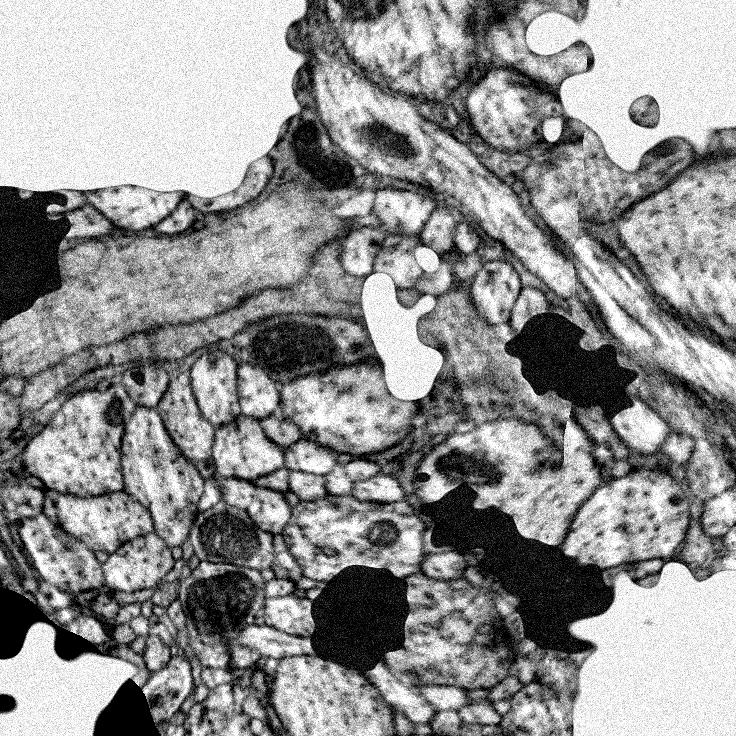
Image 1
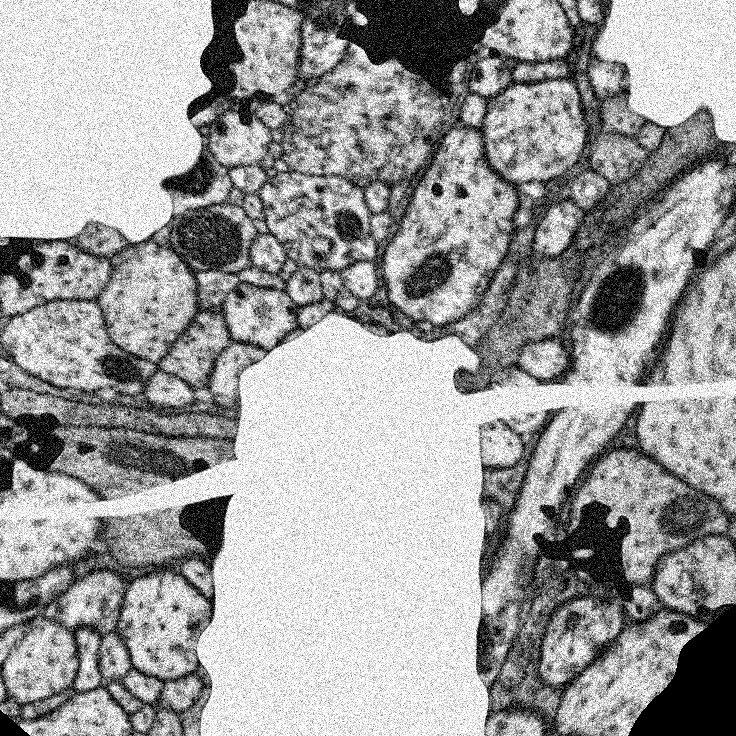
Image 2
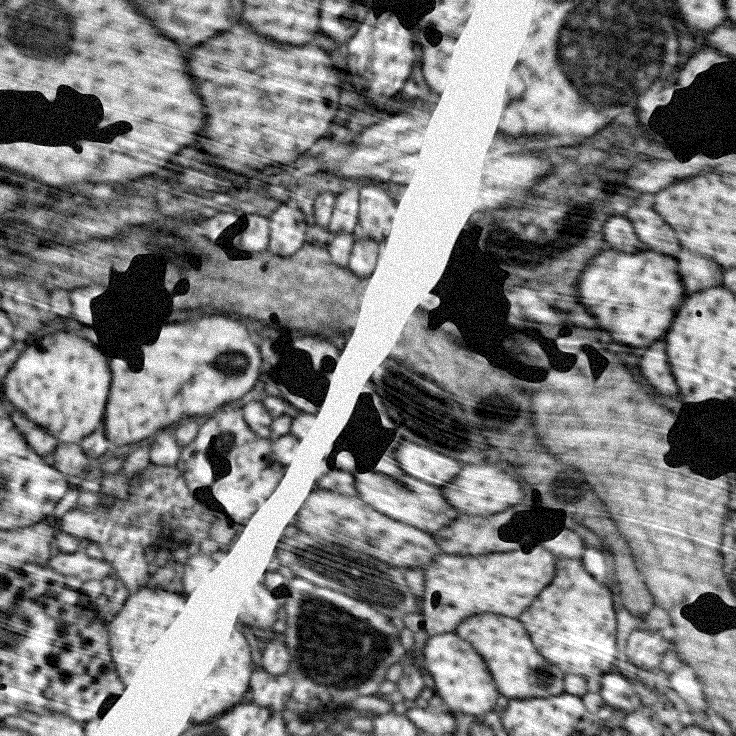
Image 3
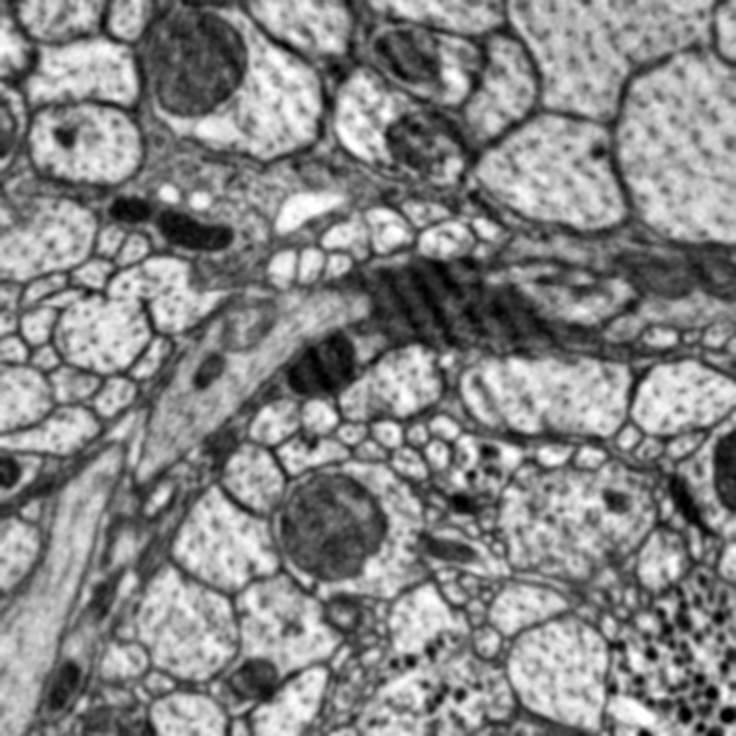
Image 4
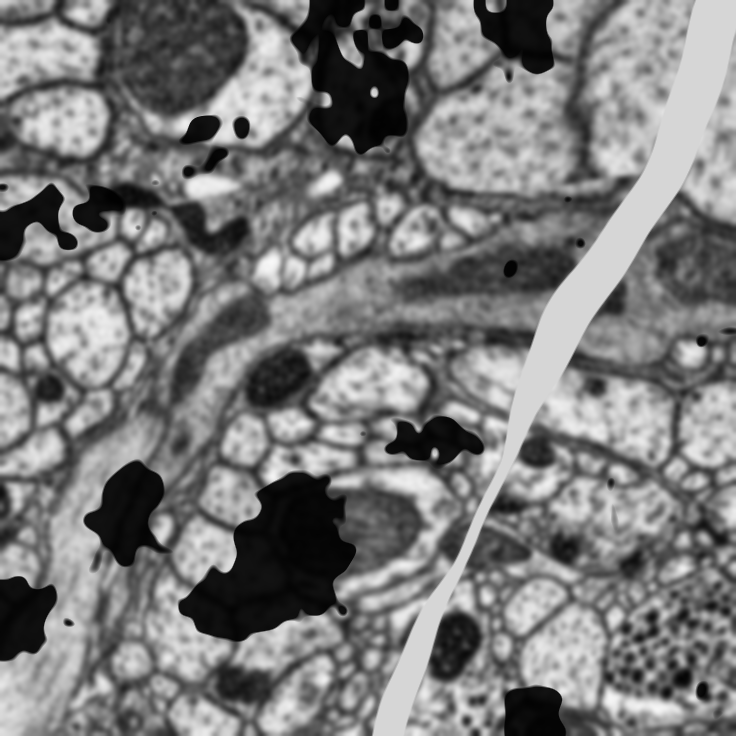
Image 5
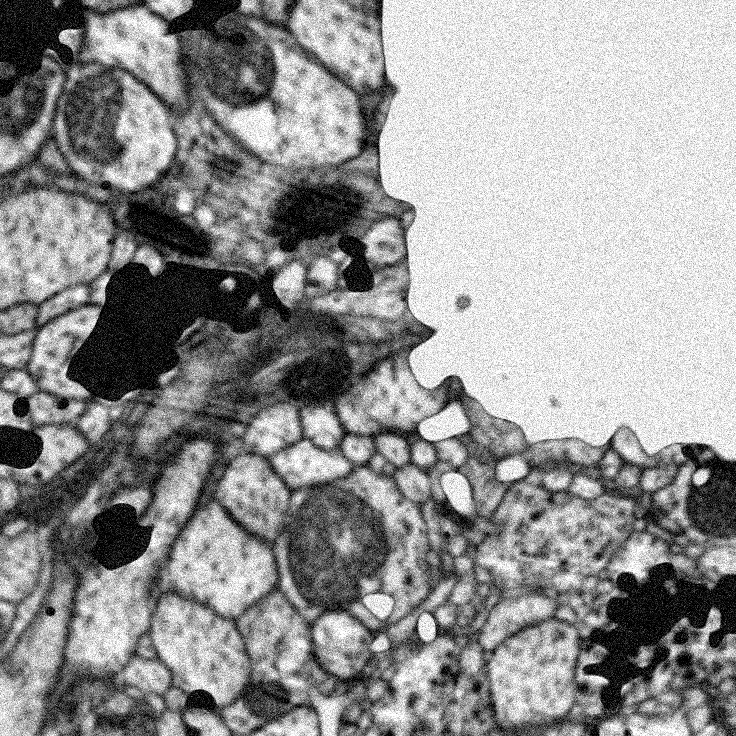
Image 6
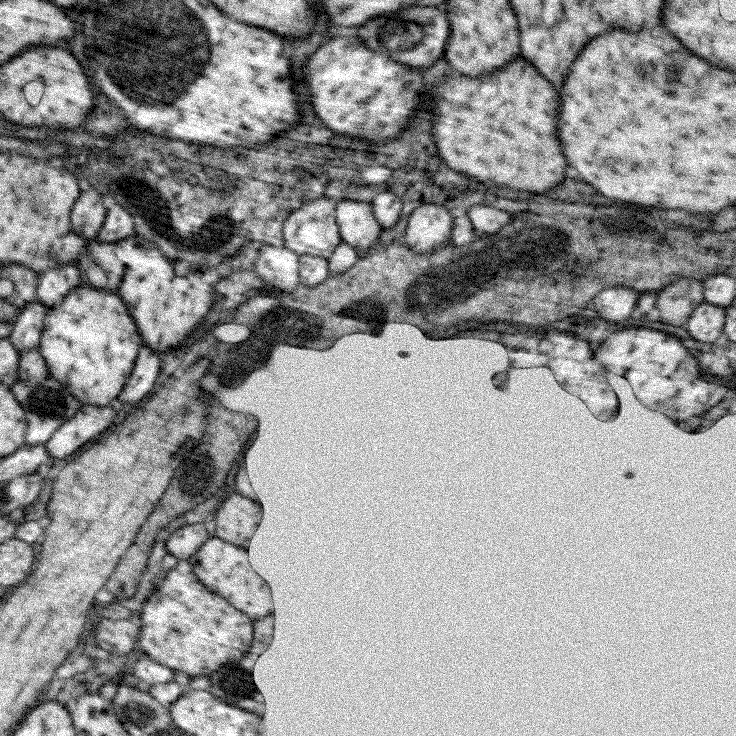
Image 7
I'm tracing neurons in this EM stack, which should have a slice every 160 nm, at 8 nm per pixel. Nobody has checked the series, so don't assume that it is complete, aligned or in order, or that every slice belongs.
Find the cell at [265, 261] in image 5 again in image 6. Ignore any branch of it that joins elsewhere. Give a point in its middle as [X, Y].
[287, 284]

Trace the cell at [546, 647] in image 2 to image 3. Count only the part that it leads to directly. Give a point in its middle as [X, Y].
[381, 57]

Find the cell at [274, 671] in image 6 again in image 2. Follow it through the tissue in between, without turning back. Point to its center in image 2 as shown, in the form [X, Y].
[56, 271]

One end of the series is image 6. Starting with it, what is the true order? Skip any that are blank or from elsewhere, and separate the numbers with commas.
6, 4, 5, 7, 3, 1, 2

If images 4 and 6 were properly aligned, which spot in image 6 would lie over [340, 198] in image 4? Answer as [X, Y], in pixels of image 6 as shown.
[359, 202]

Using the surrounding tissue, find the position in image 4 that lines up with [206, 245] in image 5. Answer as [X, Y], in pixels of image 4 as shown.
[201, 245]

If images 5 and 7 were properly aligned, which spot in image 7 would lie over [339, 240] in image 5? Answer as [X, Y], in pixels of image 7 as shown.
[359, 239]

